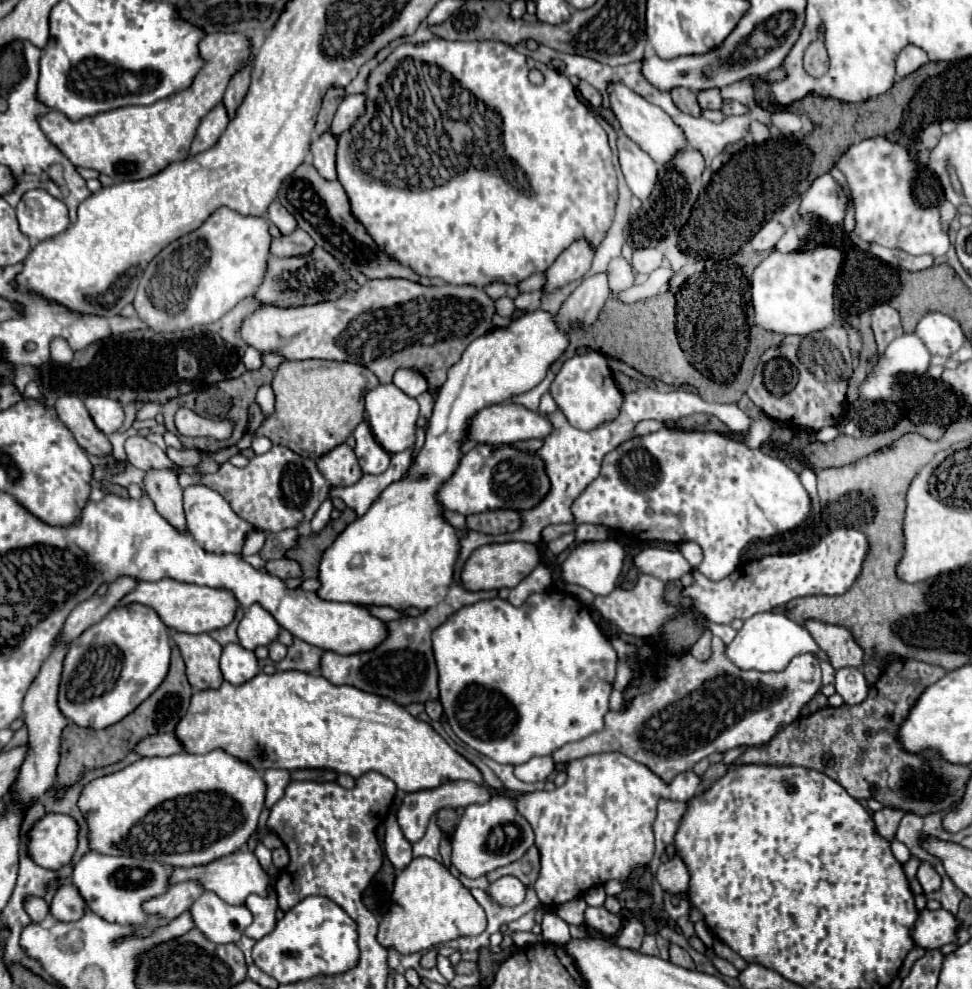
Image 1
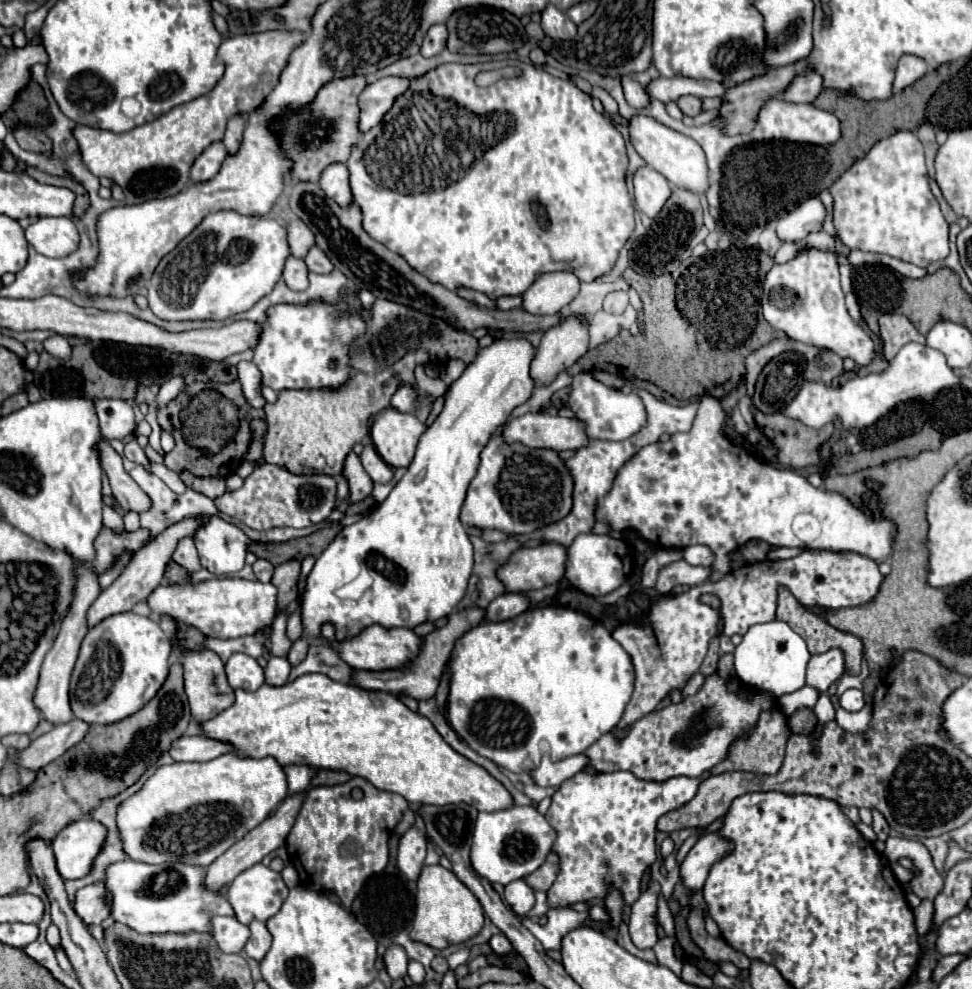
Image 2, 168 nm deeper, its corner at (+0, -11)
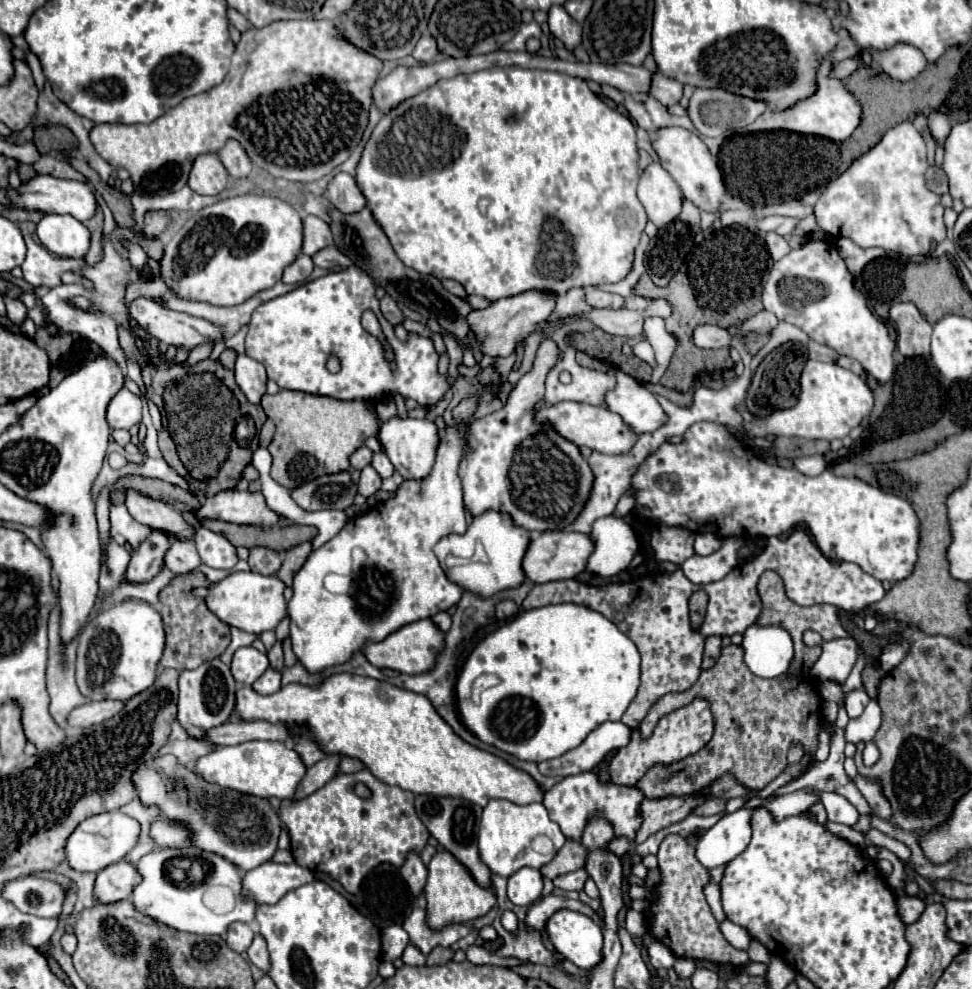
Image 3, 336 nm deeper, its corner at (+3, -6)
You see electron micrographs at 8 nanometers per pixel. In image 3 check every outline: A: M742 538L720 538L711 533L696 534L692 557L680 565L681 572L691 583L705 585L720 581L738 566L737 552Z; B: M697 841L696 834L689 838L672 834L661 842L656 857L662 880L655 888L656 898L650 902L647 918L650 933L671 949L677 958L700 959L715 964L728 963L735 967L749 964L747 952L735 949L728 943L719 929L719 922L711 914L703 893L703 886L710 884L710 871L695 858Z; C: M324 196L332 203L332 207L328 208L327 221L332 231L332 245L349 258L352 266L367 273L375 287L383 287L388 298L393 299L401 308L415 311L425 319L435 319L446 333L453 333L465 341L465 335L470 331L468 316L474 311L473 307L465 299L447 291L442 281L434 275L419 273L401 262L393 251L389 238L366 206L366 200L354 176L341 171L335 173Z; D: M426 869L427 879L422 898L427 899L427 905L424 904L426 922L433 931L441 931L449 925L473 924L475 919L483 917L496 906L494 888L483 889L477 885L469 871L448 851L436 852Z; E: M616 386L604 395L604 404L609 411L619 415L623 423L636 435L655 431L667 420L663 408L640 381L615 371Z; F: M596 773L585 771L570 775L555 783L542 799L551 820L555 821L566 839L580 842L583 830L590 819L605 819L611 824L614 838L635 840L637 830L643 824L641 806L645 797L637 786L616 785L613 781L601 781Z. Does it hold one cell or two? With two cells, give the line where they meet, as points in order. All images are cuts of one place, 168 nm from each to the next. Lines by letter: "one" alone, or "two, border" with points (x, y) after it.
A: two, border (723, 539), (721, 545), (713, 553), (705, 555), (695, 554)
B: one
C: two, border (332, 206), (346, 213), (354, 212), (366, 206)
D: one
E: one
F: one

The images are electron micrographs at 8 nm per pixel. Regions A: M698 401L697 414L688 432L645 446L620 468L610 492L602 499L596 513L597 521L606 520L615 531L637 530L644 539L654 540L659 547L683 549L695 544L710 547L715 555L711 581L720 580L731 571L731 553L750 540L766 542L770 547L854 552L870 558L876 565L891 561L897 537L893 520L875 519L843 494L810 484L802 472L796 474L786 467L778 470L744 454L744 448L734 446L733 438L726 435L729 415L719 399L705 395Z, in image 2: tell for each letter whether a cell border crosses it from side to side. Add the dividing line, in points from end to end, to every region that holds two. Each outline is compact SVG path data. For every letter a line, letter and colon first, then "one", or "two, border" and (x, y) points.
A: one

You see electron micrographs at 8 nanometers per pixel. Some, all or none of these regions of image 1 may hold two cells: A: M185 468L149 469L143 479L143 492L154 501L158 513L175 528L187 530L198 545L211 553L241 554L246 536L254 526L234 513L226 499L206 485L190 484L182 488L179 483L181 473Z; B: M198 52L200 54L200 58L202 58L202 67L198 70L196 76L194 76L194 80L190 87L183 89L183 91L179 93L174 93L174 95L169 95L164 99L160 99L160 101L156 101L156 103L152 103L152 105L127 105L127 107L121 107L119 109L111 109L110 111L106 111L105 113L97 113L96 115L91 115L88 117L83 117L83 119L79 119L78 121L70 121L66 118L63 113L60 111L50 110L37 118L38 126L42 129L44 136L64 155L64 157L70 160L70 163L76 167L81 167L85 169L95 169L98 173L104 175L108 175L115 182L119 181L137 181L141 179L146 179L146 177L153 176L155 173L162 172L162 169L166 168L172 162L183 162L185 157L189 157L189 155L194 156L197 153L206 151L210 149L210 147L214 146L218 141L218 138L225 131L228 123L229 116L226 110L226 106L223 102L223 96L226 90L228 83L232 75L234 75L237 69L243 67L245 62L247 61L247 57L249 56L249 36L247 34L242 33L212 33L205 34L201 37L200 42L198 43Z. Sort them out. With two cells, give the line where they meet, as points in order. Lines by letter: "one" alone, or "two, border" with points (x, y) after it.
A: two, border (183, 488), (182, 507), (187, 529)
B: two, border (222, 102), (216, 104), (199, 121), (195, 135), (190, 143), (188, 152), (190, 154)

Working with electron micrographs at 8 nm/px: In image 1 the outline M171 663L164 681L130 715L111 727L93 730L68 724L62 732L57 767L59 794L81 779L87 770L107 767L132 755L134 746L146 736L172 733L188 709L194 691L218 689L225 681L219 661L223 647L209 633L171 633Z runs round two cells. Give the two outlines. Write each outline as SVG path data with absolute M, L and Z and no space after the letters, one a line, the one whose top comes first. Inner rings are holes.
M171 633L171 641L180 648L187 679L194 691L220 688L220 684L225 680L219 666L223 647L218 644L218 641L215 641L209 633Z
M171 644L171 663L164 681L154 693L150 694L139 707L130 715L123 717L111 727L102 730L93 730L68 724L62 732L60 760L57 767L57 784L59 794L65 793L65 788L72 786L81 779L87 770L107 767L127 756L132 755L134 746L146 736L172 733L188 709L194 690L188 682L185 664L180 648Z

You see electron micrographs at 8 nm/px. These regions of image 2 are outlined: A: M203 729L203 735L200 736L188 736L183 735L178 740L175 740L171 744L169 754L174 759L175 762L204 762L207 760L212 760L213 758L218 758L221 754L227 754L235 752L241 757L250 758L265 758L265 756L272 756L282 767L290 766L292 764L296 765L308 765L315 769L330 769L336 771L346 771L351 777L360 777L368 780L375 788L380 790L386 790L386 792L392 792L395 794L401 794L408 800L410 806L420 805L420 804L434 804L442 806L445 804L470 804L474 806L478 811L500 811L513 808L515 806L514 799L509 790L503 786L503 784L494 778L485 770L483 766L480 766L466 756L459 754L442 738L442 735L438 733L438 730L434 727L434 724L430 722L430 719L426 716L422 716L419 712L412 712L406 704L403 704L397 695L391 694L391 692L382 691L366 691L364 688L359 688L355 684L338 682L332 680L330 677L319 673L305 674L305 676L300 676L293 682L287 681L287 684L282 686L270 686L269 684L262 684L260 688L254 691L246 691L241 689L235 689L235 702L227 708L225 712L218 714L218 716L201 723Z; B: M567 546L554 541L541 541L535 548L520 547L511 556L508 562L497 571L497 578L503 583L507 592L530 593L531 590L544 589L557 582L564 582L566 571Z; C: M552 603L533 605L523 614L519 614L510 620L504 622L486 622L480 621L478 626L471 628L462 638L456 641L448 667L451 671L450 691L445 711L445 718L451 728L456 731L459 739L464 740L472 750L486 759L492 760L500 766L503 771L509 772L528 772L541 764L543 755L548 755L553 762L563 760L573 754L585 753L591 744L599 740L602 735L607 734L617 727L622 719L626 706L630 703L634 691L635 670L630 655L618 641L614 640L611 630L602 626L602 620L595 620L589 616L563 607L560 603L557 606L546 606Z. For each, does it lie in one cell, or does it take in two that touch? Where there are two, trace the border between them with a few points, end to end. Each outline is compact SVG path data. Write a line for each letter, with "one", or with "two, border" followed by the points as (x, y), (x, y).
A: two, border (203, 735), (228, 741), (235, 751)
B: one
C: one

